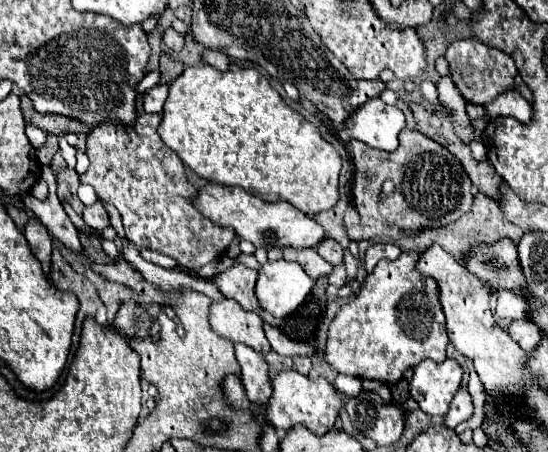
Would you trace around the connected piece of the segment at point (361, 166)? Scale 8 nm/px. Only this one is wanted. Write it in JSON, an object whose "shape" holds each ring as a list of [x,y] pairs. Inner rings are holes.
{"shape":[[[403,129],[399,135],[399,147],[395,151],[381,151],[369,145],[363,145],[363,141],[351,139],[347,145],[353,165],[355,165],[355,179],[353,179],[353,205],[357,207],[357,213],[361,215],[361,225],[385,225],[393,231],[407,231],[413,233],[417,229],[425,227],[445,227],[457,221],[463,213],[471,211],[473,207],[473,185],[467,173],[463,173],[463,165],[459,165],[459,159],[453,157],[449,149],[435,143],[433,139],[425,137],[419,131]],[[391,179],[395,183],[395,193],[391,197],[383,195],[381,185],[383,181]]]}

